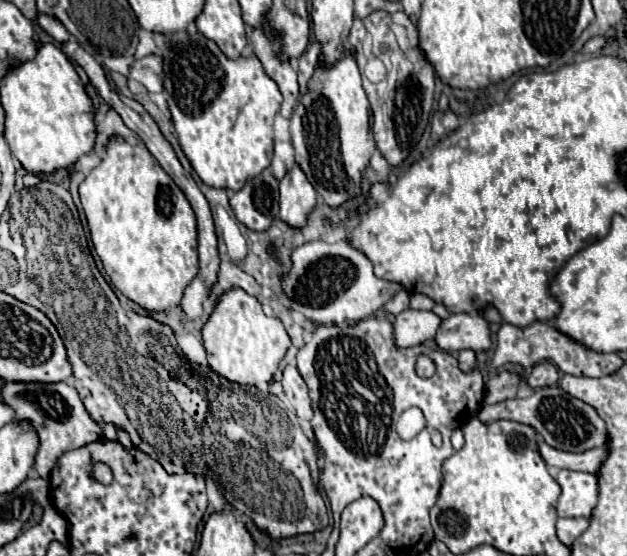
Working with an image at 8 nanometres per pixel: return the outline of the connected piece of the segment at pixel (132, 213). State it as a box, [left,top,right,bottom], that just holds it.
[79,138,199,312]

